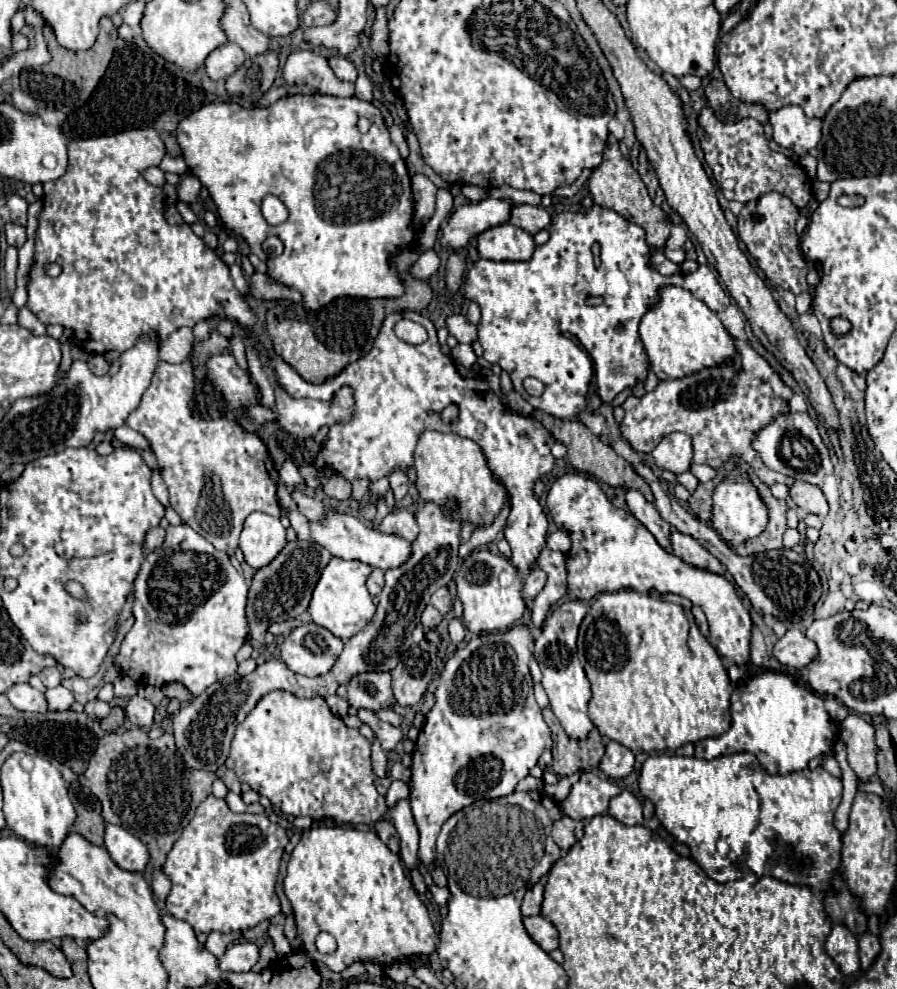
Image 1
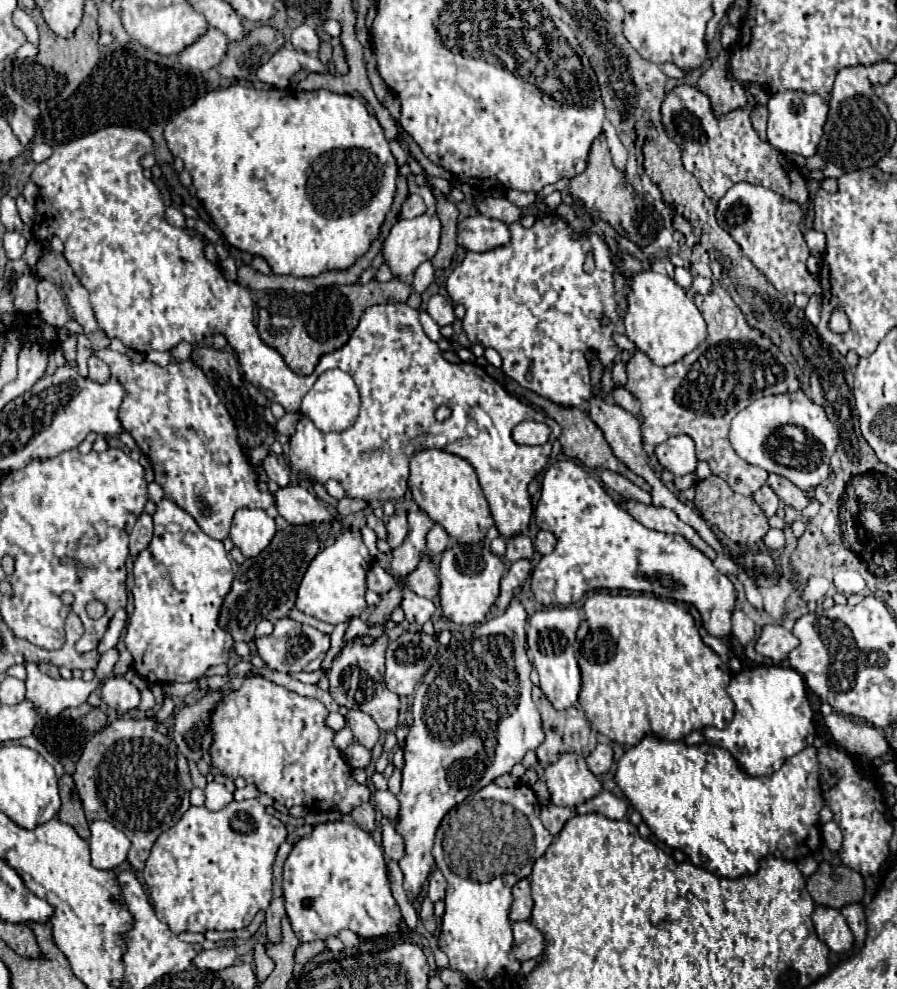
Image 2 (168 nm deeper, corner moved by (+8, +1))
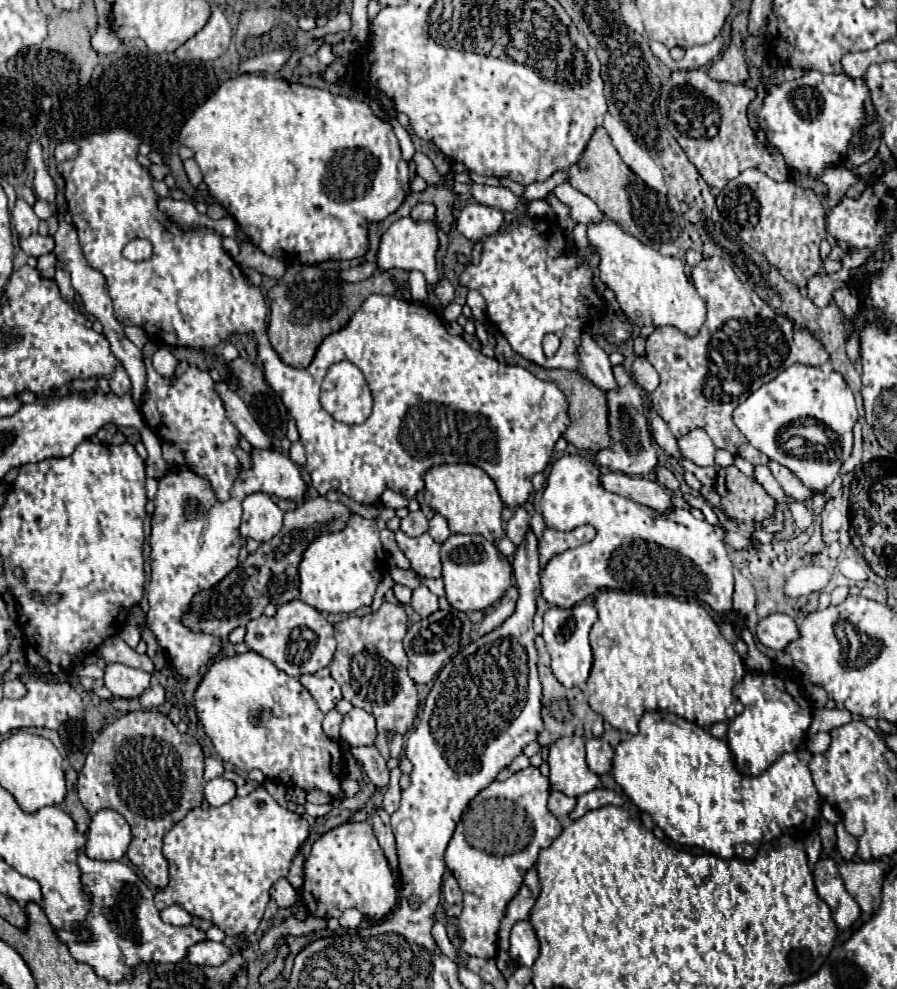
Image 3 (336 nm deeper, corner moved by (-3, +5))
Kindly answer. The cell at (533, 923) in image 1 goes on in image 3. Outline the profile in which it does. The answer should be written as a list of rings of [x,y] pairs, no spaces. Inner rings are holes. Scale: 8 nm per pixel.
[[[519,921],[511,929],[509,937],[509,957],[517,965],[531,967],[539,955],[539,941],[529,921]]]

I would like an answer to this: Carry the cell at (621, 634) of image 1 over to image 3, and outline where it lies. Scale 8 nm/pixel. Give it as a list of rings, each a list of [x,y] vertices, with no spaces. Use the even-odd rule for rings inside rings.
[[[601,591],[597,595],[595,601],[599,619],[591,629],[591,649],[593,649],[593,667],[587,679],[587,691],[589,691],[589,705],[595,713],[599,713],[605,721],[609,721],[615,729],[625,731],[625,733],[637,733],[637,723],[639,717],[645,711],[653,711],[653,709],[665,709],[671,711],[687,721],[695,721],[695,725],[709,729],[713,723],[719,723],[733,719],[744,709],[743,704],[733,697],[733,687],[739,683],[745,675],[745,665],[741,656],[735,651],[733,645],[729,645],[725,641],[725,637],[721,635],[717,623],[713,621],[713,617],[707,613],[705,607],[701,607],[699,603],[689,603],[689,601],[679,601],[673,595],[643,595],[643,593],[623,593],[623,591]]]

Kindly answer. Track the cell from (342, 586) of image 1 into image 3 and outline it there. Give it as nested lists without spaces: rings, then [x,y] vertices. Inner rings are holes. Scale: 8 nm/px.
[[[351,515],[345,529],[315,537],[303,551],[299,563],[299,599],[321,613],[355,613],[359,607],[371,605],[377,583],[385,571],[387,559],[379,541],[377,523],[373,519],[363,519],[361,515]]]

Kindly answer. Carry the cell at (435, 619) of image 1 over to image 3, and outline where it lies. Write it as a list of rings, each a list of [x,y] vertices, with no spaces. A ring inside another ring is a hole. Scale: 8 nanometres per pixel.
[[[419,585],[417,589],[413,589],[412,591],[411,607],[421,617],[429,617],[431,613],[435,613],[439,609],[437,595],[433,595],[425,585]]]

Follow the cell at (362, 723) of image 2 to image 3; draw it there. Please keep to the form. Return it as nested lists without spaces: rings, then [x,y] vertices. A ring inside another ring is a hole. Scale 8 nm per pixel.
[[[353,707],[349,713],[343,715],[341,721],[341,739],[347,741],[349,745],[373,745],[377,735],[375,729],[375,719],[371,713]]]

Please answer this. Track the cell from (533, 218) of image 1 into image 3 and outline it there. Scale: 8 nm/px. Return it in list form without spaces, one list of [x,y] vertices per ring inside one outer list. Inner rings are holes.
[[[471,183],[471,195],[477,203],[501,209],[501,211],[515,211],[519,205],[519,197],[515,197],[507,187],[491,187],[491,185],[477,185]]]

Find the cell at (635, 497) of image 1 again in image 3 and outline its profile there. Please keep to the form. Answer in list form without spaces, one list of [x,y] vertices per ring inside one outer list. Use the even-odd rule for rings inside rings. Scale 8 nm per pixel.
[[[623,365],[613,367],[613,375],[617,381],[617,389],[607,391],[607,407],[609,407],[609,437],[611,443],[605,449],[599,449],[593,459],[597,465],[607,465],[611,471],[621,471],[627,475],[649,475],[657,465],[657,449],[649,431],[649,423],[645,417],[645,401],[643,389],[633,381],[629,371]]]

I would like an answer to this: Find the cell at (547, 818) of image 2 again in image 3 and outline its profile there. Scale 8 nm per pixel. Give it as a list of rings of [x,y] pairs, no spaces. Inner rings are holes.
[[[551,791],[549,795],[549,811],[559,819],[559,821],[565,821],[567,819],[567,813],[571,813],[571,809],[575,807],[575,797],[567,797],[565,793],[559,793],[559,791]]]

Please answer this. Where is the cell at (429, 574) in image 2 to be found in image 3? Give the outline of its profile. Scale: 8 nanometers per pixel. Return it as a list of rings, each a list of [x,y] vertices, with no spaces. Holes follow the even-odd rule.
[[[403,531],[395,533],[399,549],[409,559],[413,571],[423,577],[441,577],[441,561],[439,561],[439,543],[433,541],[429,533],[421,537],[407,537]]]

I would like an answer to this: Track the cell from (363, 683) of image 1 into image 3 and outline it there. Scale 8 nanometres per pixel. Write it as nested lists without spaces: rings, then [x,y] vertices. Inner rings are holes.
[[[385,601],[377,611],[357,617],[349,615],[345,621],[333,625],[337,651],[329,663],[331,677],[339,683],[343,699],[353,707],[361,707],[375,717],[377,739],[375,747],[389,759],[389,737],[387,733],[405,735],[415,721],[419,699],[417,685],[407,673],[409,659],[403,649],[403,637],[407,633],[407,613],[401,603]]]

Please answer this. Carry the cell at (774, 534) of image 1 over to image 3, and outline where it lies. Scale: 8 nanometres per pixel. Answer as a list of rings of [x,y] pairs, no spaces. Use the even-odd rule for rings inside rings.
[[[735,465],[717,469],[715,487],[721,495],[721,507],[729,519],[763,523],[775,511],[775,499],[763,489],[763,485],[749,479]]]

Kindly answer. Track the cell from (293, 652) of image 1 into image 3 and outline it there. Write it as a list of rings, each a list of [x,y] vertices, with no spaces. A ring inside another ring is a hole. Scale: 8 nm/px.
[[[299,599],[279,605],[273,617],[261,615],[259,619],[249,621],[245,629],[245,645],[259,655],[271,659],[275,667],[279,667],[291,677],[315,673],[321,667],[327,667],[333,659],[337,645],[333,637],[333,625],[325,619],[325,615]]]

